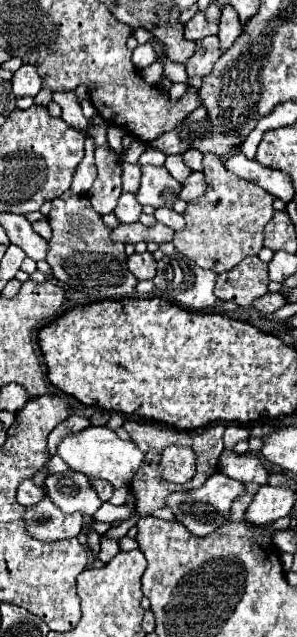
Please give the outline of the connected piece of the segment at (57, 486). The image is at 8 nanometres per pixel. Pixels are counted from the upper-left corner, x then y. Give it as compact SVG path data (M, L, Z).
M62 472L52 474L44 482L50 500L66 514L82 512L86 516L92 516L100 506L100 498L96 490L90 484L90 478L82 472Z

